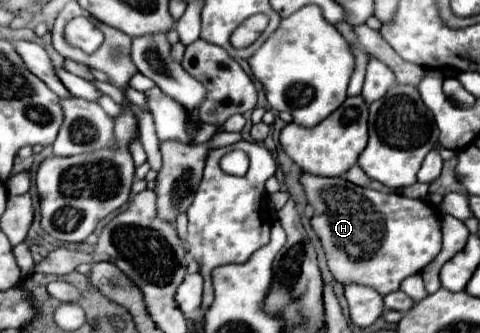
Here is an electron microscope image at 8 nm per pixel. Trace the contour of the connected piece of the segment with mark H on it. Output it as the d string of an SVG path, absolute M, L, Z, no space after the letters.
M303 174L301 184L315 208L311 224L323 242L327 266L337 282L365 284L385 296L399 290L407 276L421 272L441 250L441 216L423 200L375 192L349 184L345 178Z

